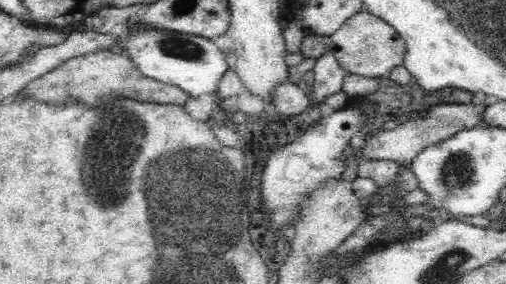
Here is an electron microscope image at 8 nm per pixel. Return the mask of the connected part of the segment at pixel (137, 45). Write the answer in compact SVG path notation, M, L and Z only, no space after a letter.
M165 29L139 30L131 32L123 46L145 76L178 86L193 98L217 94L218 80L229 70L225 51L219 50L212 40L201 35L189 35Z

